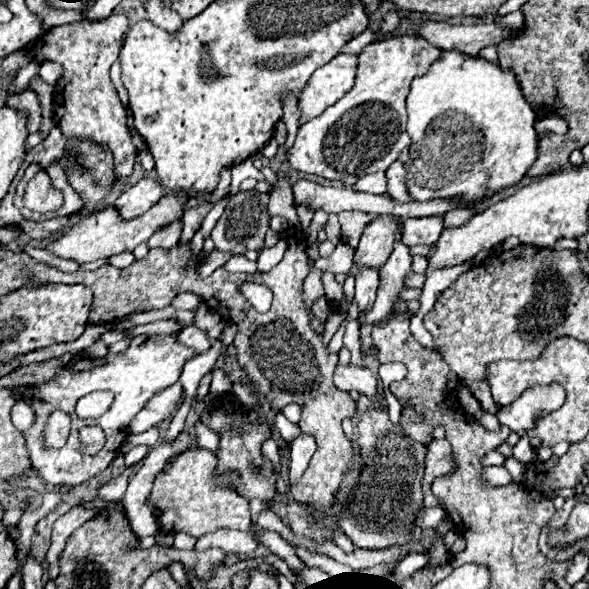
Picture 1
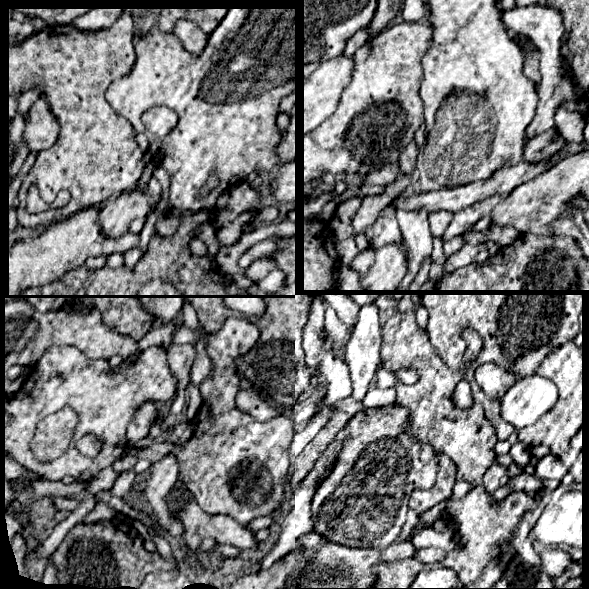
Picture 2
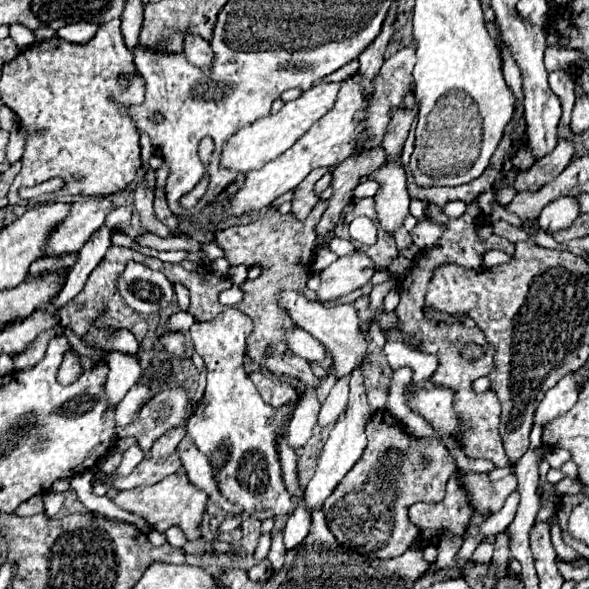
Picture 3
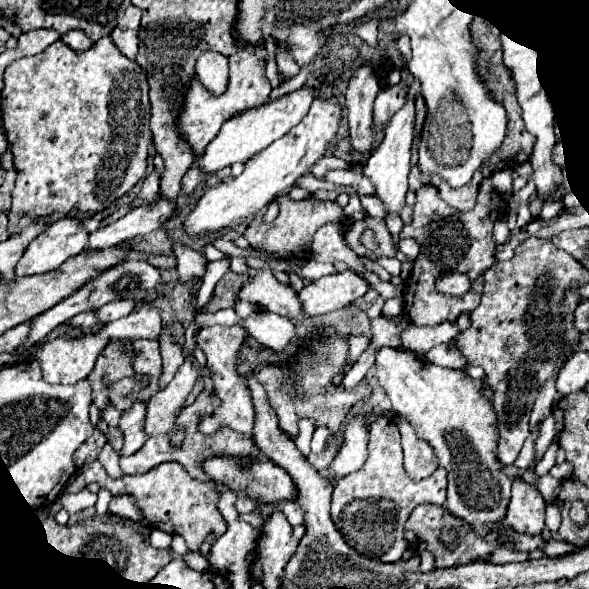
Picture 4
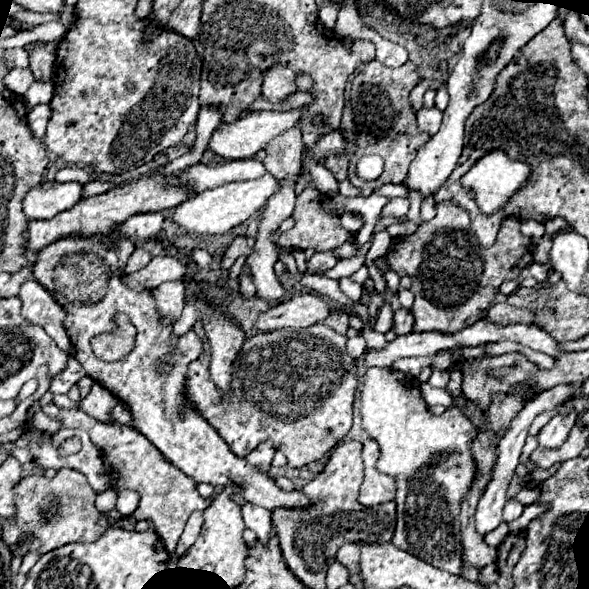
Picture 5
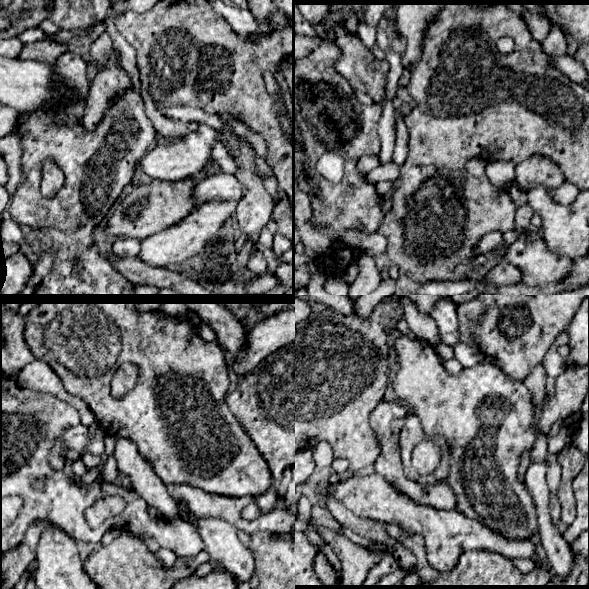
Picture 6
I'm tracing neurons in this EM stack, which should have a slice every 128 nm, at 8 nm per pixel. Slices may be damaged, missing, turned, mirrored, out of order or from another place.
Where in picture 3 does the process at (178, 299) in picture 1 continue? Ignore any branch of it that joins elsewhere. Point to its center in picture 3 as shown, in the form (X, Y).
(146, 290)

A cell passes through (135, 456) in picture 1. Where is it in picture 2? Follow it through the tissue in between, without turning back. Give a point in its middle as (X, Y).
(125, 480)

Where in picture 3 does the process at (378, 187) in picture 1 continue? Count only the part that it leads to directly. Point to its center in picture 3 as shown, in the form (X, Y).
(347, 175)

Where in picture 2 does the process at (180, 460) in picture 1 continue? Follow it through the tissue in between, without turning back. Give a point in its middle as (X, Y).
(198, 526)

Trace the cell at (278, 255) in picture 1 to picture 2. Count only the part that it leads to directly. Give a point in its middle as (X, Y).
(275, 281)

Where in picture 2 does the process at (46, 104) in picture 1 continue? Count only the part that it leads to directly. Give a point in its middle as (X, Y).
(42, 133)

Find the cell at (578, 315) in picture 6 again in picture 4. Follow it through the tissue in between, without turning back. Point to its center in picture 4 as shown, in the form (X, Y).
(574, 376)

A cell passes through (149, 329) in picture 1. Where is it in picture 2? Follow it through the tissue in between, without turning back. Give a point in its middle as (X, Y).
(183, 336)

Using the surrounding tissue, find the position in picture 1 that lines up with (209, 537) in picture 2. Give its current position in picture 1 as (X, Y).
(212, 526)

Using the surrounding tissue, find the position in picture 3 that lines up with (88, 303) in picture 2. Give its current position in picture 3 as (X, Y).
(87, 292)

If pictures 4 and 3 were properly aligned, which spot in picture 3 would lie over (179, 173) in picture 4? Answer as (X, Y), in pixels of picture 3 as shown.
(175, 183)

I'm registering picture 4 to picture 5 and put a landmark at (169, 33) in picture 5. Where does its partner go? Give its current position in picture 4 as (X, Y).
(109, 72)

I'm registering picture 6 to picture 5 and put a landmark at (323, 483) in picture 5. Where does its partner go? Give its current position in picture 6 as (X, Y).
(366, 465)

